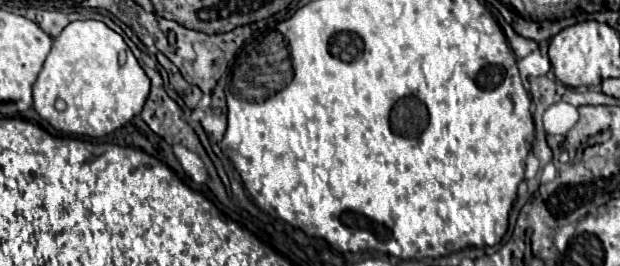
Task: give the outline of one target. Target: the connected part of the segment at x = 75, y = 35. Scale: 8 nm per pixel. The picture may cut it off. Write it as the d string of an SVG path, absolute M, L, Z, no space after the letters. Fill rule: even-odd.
M76 20L70 22L52 42L52 50L34 82L36 92L32 88L34 96L34 110L58 132L66 134L80 134L80 136L92 136L100 138L106 136L126 122L130 122L136 114L140 114L148 92L150 92L150 78L142 70L140 62L124 42L124 38L108 28L100 20ZM56 100L62 100L66 104L64 110L56 108Z

